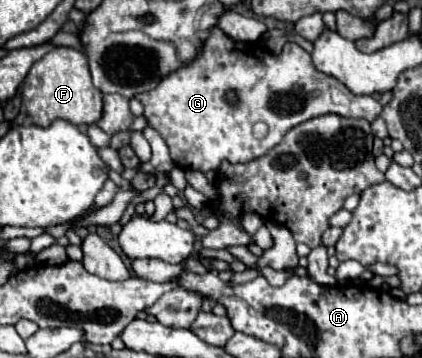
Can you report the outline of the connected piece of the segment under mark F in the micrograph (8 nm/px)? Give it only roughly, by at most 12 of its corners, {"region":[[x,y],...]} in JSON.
{"region":[[54,47],[20,91],[34,125],[92,125],[102,93],[82,51]]}

